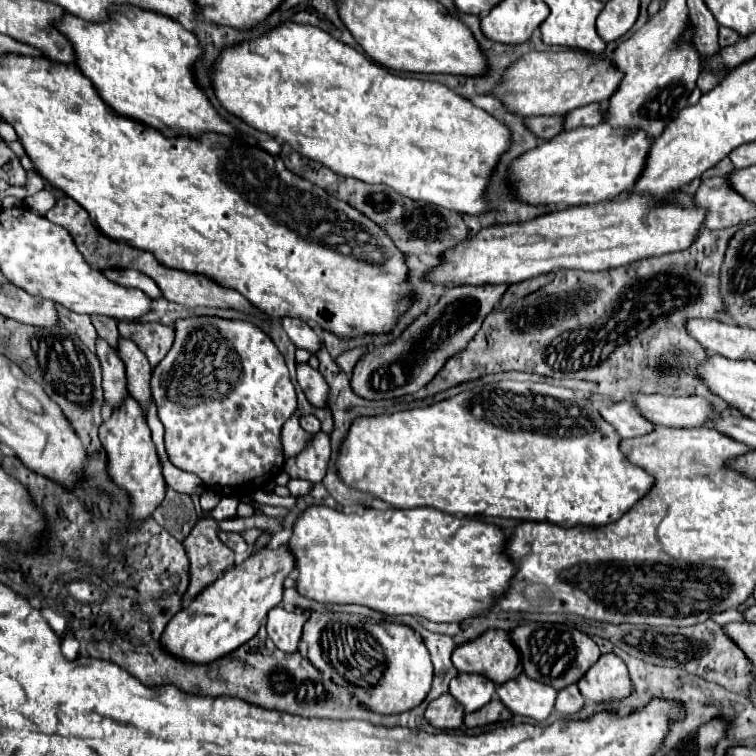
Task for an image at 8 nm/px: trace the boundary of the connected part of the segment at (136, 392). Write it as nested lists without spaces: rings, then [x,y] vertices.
[[[119,339],[119,357],[125,363],[127,369],[127,389],[129,395],[141,405],[143,413],[147,415],[147,409],[153,401],[151,397],[151,365],[145,357],[145,353],[141,353],[137,349],[137,345],[133,345],[133,341],[129,339]]]

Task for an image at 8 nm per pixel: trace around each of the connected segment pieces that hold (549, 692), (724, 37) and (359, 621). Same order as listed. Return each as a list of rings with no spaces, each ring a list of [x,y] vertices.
[[[525,673],[497,687],[497,695],[511,713],[545,721],[555,705],[557,691],[551,685],[529,679]]]
[[[719,27],[719,45],[733,45],[737,43],[739,33],[735,29],[729,27]]]
[[[313,611],[309,621],[303,629],[303,641],[307,643],[309,661],[321,671],[331,673],[333,681],[359,685],[363,689],[361,703],[379,713],[379,715],[397,715],[405,713],[425,701],[431,691],[433,683],[433,665],[429,661],[429,653],[421,641],[421,637],[407,625],[389,623],[389,621],[375,621],[363,615],[349,615],[349,613],[319,613]]]

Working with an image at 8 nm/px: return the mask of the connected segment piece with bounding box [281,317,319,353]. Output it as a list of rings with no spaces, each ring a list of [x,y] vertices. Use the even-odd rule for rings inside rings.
[[[283,317],[281,325],[285,329],[285,333],[289,335],[289,339],[303,349],[309,349],[311,353],[315,353],[319,349],[319,337],[313,329],[309,329],[309,325],[297,317]]]

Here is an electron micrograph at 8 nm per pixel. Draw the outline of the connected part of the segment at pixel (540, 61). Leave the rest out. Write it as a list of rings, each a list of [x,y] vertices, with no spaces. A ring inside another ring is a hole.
[[[573,49],[557,53],[531,51],[505,69],[501,81],[491,91],[491,95],[499,99],[509,113],[517,117],[565,115],[583,105],[607,101],[615,93],[621,75],[623,73],[615,69],[607,57],[599,59],[593,57],[591,53],[573,51]]]

